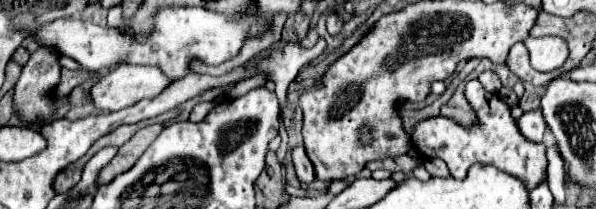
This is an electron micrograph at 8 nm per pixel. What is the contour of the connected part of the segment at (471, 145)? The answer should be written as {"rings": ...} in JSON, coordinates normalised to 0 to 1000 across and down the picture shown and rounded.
{"rings":[[[800,378],[780,407],[780,474],[800,550],[800,589],[773,598],[753,560],[730,560],[703,589],[693,636],[693,694],[706,751],[737,751],[750,780],[760,856],[777,856],[794,780],[831,789],[834,809],[878,847],[884,904],[898,904],[904,856],[918,828],[918,751],[911,684],[888,684],[867,617],[864,569],[854,550],[854,512],[827,445],[817,445]]]}

